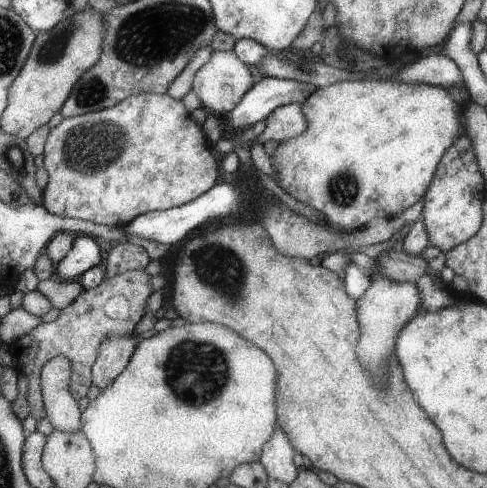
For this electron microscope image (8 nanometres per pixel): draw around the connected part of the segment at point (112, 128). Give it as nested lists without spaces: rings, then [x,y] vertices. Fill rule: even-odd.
[[[150,92],[127,97],[126,100],[121,101],[117,106],[106,108],[99,112],[90,112],[64,118],[48,134],[46,145],[44,146],[43,161],[44,169],[47,171],[47,184],[43,186],[43,206],[51,214],[58,217],[74,218],[75,220],[92,222],[93,224],[125,227],[138,216],[143,216],[146,212],[167,210],[174,206],[186,205],[188,202],[199,198],[199,195],[203,196],[203,193],[212,189],[213,185],[217,184],[217,177],[219,177],[219,173],[217,173],[217,161],[215,161],[213,151],[207,145],[208,139],[205,139],[203,133],[202,127],[197,127],[191,121],[189,112],[185,109],[181,100],[175,100],[166,94],[151,94]]]

